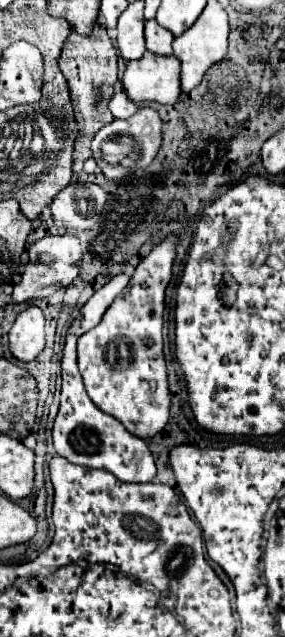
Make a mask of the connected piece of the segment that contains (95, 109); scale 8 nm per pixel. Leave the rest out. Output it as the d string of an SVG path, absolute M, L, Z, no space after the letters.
M98 18L94 26L92 38L78 36L72 32L64 44L62 56L60 56L60 70L64 78L68 80L70 86L70 96L72 96L72 106L74 106L74 118L78 124L78 136L74 144L74 164L84 164L92 152L90 152L90 140L94 132L98 132L104 124L112 122L112 114L108 110L108 100L114 94L114 84L118 82L118 54L112 46L112 40L106 34L104 22Z

